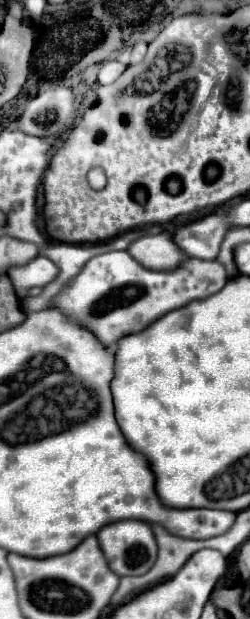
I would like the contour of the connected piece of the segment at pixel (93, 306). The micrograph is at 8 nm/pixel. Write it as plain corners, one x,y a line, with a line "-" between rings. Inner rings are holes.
108,251
92,257
82,271
52,297
50,309
60,309
74,325
88,329
104,347
110,347
128,333
144,331
168,311
218,293
226,281
226,271
218,261
188,259
178,269
160,273
142,267
126,251

